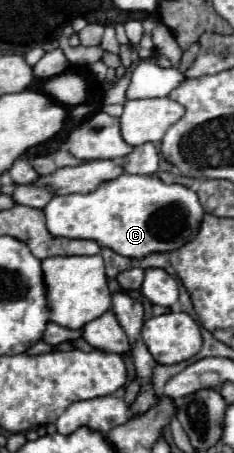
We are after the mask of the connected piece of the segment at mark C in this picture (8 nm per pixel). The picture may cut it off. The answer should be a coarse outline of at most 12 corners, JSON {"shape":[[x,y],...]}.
{"shape":[[130,173],[44,207],[54,237],[132,259],[180,249],[192,189]]}

